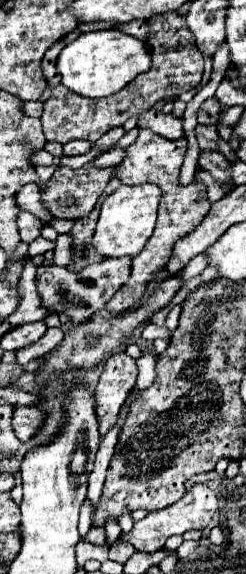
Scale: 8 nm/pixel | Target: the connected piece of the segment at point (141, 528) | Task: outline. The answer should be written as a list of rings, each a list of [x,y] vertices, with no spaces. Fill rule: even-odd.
[[[195,483],[193,487],[189,487],[186,493],[173,505],[165,507],[165,509],[159,509],[159,511],[149,511],[147,517],[143,517],[141,521],[134,523],[133,529],[129,535],[121,535],[123,541],[129,541],[137,551],[147,551],[147,553],[153,553],[153,551],[159,551],[163,549],[165,541],[175,535],[175,533],[185,533],[189,529],[205,529],[211,521],[211,517],[215,515],[215,511],[218,511],[218,500],[203,483]]]

